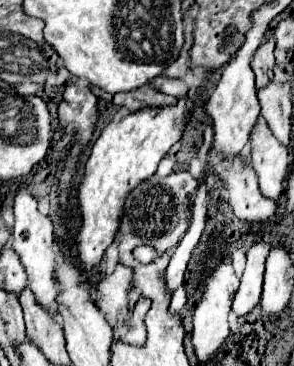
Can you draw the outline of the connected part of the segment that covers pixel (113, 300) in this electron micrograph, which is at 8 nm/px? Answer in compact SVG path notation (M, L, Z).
M117 264L115 270L109 276L105 276L103 280L97 282L93 296L95 296L95 306L105 314L107 322L115 330L115 336L121 342L143 346L145 340L147 340L147 330L145 330L145 324L143 324L143 318L145 318L147 310L151 308L151 300L149 298L139 298L133 308L129 306L129 290L131 290L131 284L133 284L133 274L135 274L133 268Z

